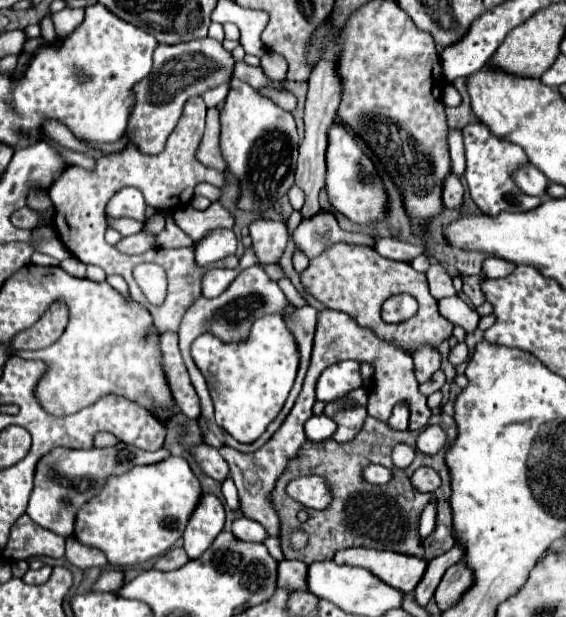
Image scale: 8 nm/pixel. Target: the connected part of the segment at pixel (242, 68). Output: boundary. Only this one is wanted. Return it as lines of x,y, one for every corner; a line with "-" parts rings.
244,61
234,65
234,77
246,81
246,83
252,85
254,89
260,89
260,87
266,87
266,85
272,85
272,87
276,87
276,89
282,89
282,83
274,83
274,81
270,81
270,79
264,77
262,67
250,67
250,65
246,65

